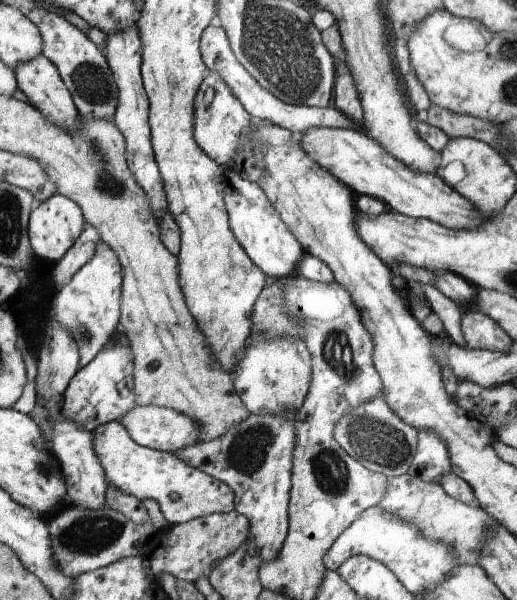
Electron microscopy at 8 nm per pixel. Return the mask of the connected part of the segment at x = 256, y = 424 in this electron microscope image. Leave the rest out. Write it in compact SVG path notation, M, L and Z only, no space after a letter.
M248 414L240 423L230 426L224 435L207 442L194 443L182 446L172 455L179 457L191 468L204 472L214 479L223 481L233 491L233 509L242 514L249 523L249 543L255 550L254 557L257 562L267 562L274 559L283 544L288 531L287 507L289 502L289 489L291 486L291 459L294 447L294 417L263 416Z

